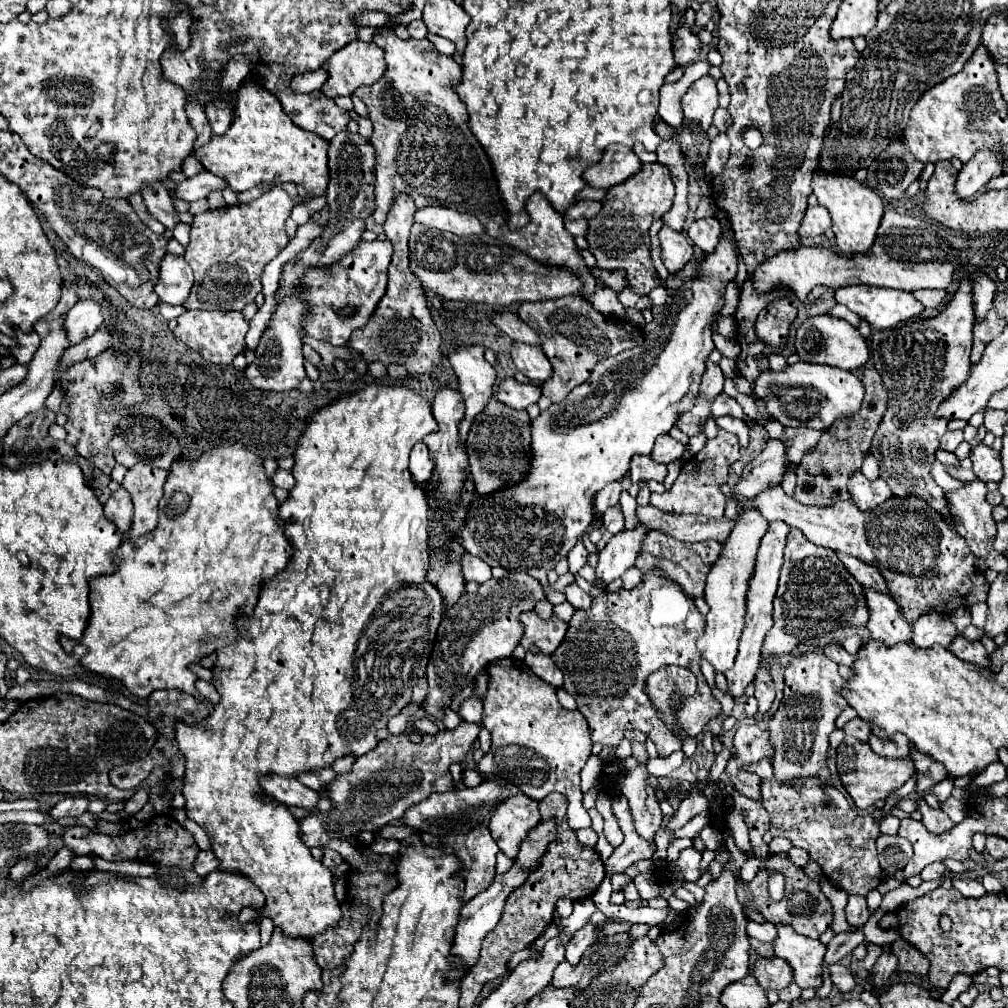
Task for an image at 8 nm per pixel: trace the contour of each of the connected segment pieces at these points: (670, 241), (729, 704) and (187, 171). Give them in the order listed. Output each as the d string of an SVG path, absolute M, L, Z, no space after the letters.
M669 226L659 230L661 240L661 260L669 272L679 272L691 258L693 248L681 232L675 232Z
M715 686L715 690L713 690L713 696L721 702L721 706L723 706L723 714L731 714L733 712L733 706L735 706L735 702L733 702L733 698L731 696L727 696L723 690L719 690L717 686Z
M187 156L185 158L185 162L183 162L183 174L185 176L195 176L195 174L199 174L199 172L203 172L203 166L199 164L199 160L195 160L193 156Z

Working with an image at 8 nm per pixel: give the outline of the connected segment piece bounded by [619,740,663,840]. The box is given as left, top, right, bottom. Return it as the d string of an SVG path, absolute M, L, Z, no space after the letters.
M631 740L633 746L633 758L637 758L639 766L631 772L625 772L619 778L621 784L621 794L629 800L633 818L635 818L635 828L637 834L645 840L653 840L657 828L661 826L661 808L659 800L655 796L655 788L649 782L649 772L647 772L647 750L643 742Z

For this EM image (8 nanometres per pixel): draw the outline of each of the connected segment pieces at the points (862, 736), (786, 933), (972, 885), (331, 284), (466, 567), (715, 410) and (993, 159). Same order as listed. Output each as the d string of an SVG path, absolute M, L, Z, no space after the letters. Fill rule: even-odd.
M853 718L853 720L847 722L841 730L843 730L847 736L855 736L857 740L863 740L863 742L867 742L867 740L869 740L869 734L871 734L869 724L867 724L865 720L861 720L861 718Z
M777 924L777 938L773 940L775 956L787 960L795 972L795 982L801 988L821 986L821 966L825 956L825 944L797 934L791 924Z
M953 878L953 888L959 890L963 896L971 896L971 898L979 898L985 894L985 888L981 882L977 880L961 880L961 878Z
M389 240L359 242L351 252L331 266L307 268L299 280L299 300L307 306L307 316L303 318L303 332L311 338L325 340L335 346L347 344L355 328L363 328L373 316L379 300L387 290L387 268L391 262L393 246ZM345 304L353 304L357 314L351 318L341 318L337 310Z
M469 552L463 554L461 558L461 570L463 570L463 576L467 582L477 582L477 584L483 584L491 578L491 566L483 560L479 560L477 556L471 556Z
M721 392L715 400L713 400L713 406L711 406L711 416L713 418L719 418L719 416L733 416L733 418L739 418L739 420L743 420L749 428L751 428L751 420L749 420L749 416L743 412L743 408L737 404L737 400L735 398L731 398L731 396L727 396L725 392Z
M983 148L979 150L967 164L963 164L963 170L957 178L957 196L959 198L971 198L977 194L991 178L999 176L1003 172L1003 154L999 148Z

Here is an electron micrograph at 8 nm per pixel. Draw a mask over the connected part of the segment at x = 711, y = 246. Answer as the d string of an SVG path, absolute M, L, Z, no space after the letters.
M703 218L703 220L695 220L689 230L687 236L695 242L695 246L699 246L705 254L715 252L717 242L721 238L721 224L717 222L717 218Z

